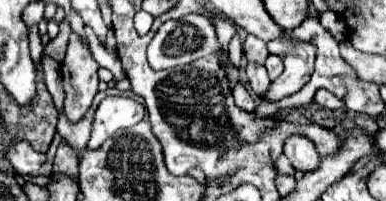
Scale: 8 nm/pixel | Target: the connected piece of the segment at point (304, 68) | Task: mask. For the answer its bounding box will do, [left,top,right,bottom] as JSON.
[267,31,317,101]

